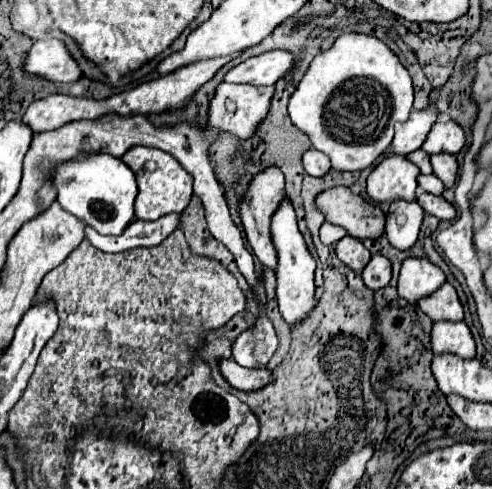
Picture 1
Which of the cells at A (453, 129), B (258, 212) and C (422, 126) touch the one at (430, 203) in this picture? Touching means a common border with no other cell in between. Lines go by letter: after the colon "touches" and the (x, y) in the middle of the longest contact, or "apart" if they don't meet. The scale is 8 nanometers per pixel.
A: apart
B: apart
C: apart

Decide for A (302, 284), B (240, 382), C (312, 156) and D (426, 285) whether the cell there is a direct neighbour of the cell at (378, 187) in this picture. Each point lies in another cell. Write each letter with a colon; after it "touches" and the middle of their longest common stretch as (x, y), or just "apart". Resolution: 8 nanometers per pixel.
A: apart
B: apart
C: apart
D: apart

